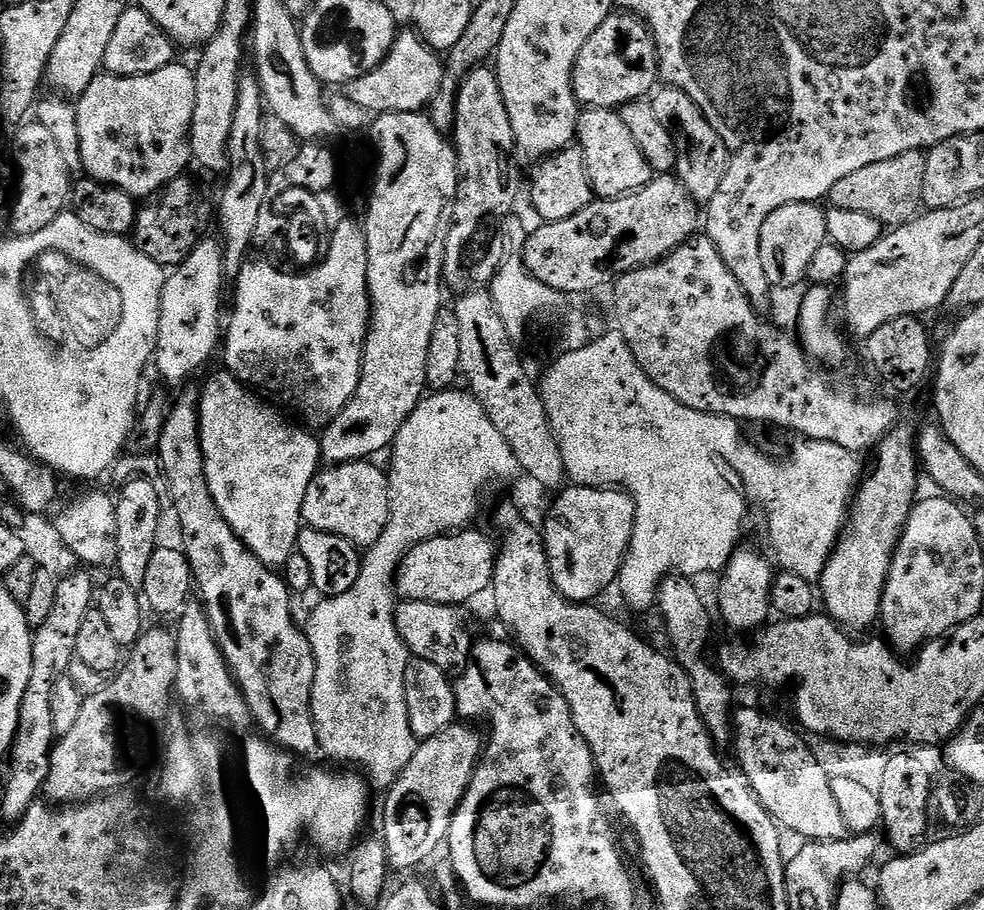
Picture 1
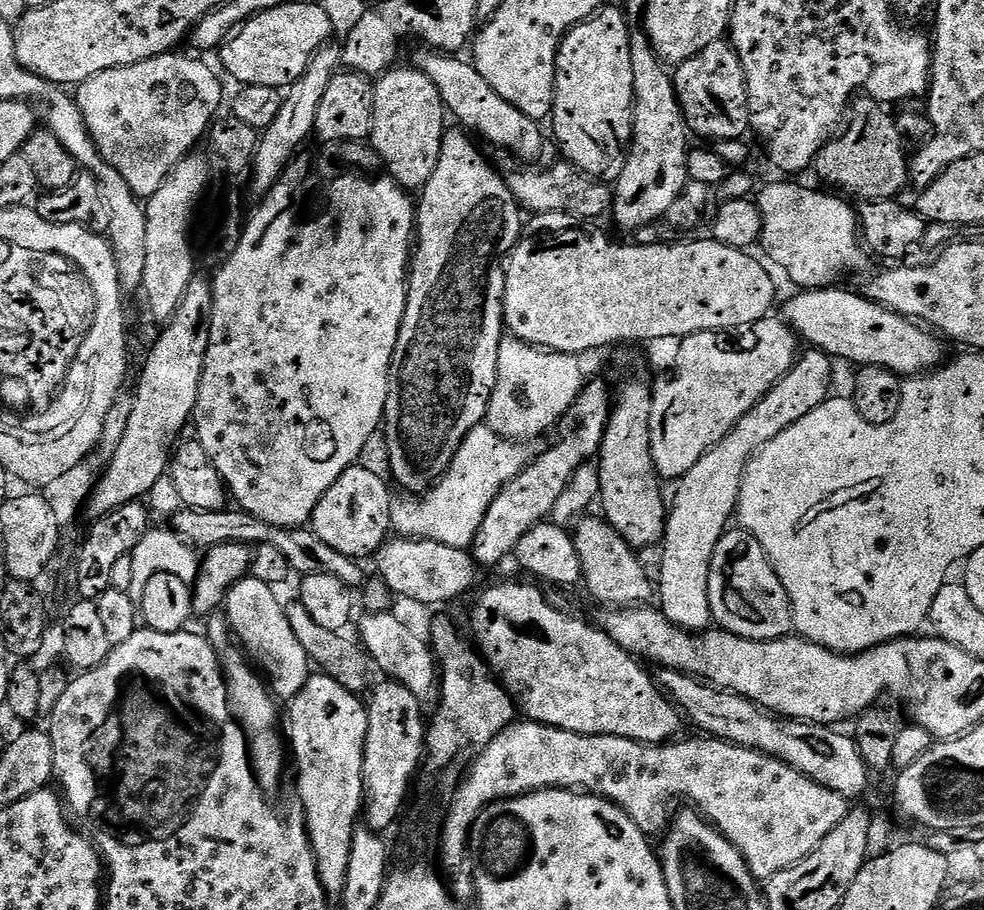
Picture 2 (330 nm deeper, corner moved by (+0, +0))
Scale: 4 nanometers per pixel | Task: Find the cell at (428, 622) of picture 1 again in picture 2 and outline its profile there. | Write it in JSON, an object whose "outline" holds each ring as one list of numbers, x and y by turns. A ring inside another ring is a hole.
{"outline":[[496,584,493,588,488,588,480,596,480,605,472,612,472,636,475,647,484,658,484,663,498,677,501,684,508,689,513,700,516,701,519,711,523,713,527,719,535,720,537,724,549,724,555,728,561,728,567,732,574,734,582,734,583,736,617,736,618,738,626,738,627,740,636,740,640,744,667,744,673,738,679,737,680,720,682,724,682,713,671,700,668,699,663,688,659,683,643,668,645,665,633,653,628,652,624,648,611,640,603,627,596,626,591,628,584,620,579,620,576,616,571,616,568,612,559,612,550,601,544,597,545,589,532,584]]}

